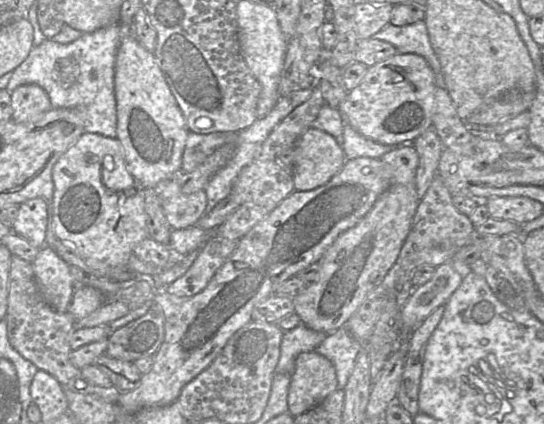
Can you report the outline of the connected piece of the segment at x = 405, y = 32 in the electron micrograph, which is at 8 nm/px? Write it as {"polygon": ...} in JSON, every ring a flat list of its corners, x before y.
{"polygon":[[423,20,405,26,395,26,389,23,374,34,373,38,392,44,398,53,422,56,434,73,436,86,444,86,442,67,431,45,427,26]]}

